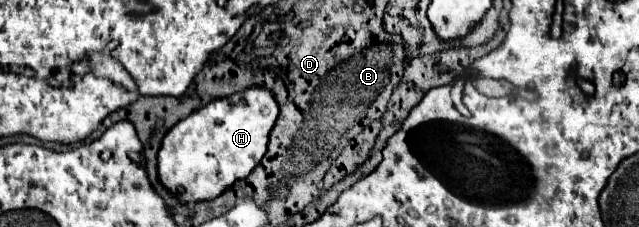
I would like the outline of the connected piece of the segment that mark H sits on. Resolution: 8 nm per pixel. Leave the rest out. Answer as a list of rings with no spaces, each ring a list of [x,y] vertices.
[[[250,86],[226,98],[216,98],[188,118],[174,124],[158,152],[160,182],[182,202],[212,200],[234,180],[246,178],[266,154],[268,136],[276,124],[280,106],[274,92],[264,86]]]

